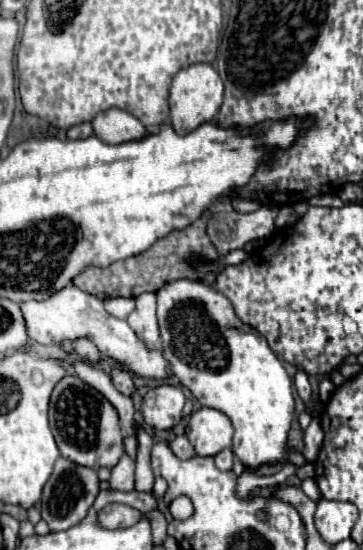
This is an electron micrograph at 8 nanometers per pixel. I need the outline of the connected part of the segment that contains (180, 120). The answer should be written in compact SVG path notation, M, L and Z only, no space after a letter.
M191 64L189 68L183 68L171 84L171 94L169 94L169 116L171 116L171 126L179 136L185 136L199 128L205 122L211 122L219 108L223 104L223 82L217 74L217 70L211 64Z

